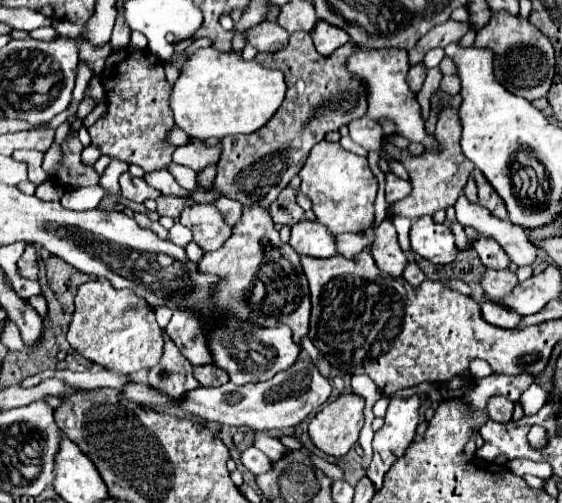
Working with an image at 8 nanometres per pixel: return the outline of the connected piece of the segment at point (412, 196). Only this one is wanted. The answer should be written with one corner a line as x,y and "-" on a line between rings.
443,109
439,113
439,121
437,121
437,129
435,129
435,139
439,141
439,147
441,147
441,155
437,155
437,159
413,157
413,155
409,155
407,149
401,151
397,147
383,145
387,155
391,155
393,159
403,163
403,167
409,173
409,181
411,181
409,197
405,197
405,201
397,201
395,205
391,205
389,211
393,215
417,219
423,215
433,215
439,209
447,209
457,201
463,185
467,183
467,179
475,167
475,165
471,165
471,161
467,161
467,157
463,157
463,153
459,149
459,133
461,133
461,123
459,123
457,111
455,109

